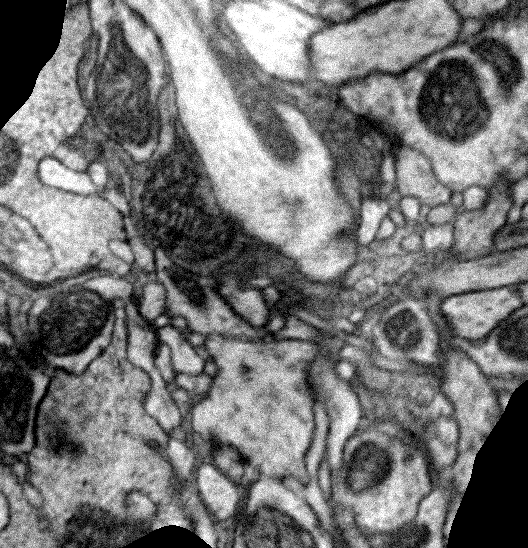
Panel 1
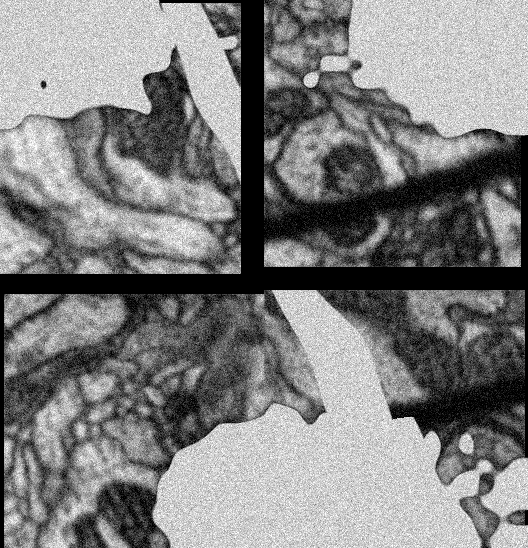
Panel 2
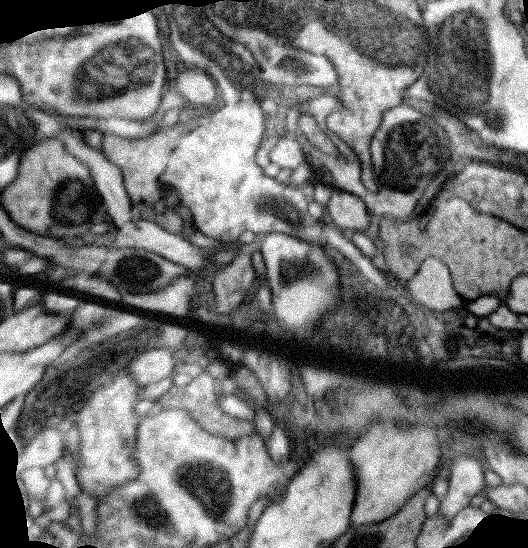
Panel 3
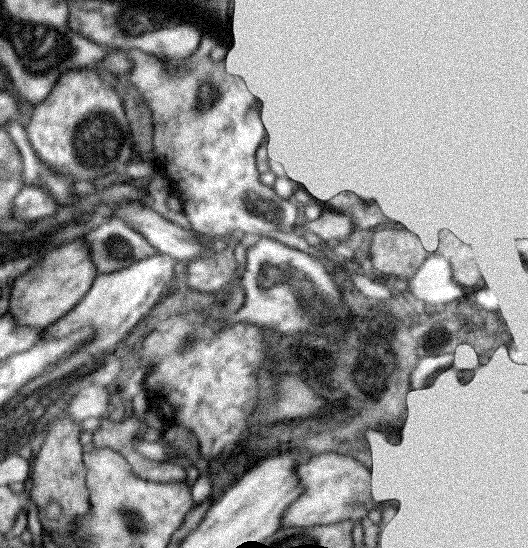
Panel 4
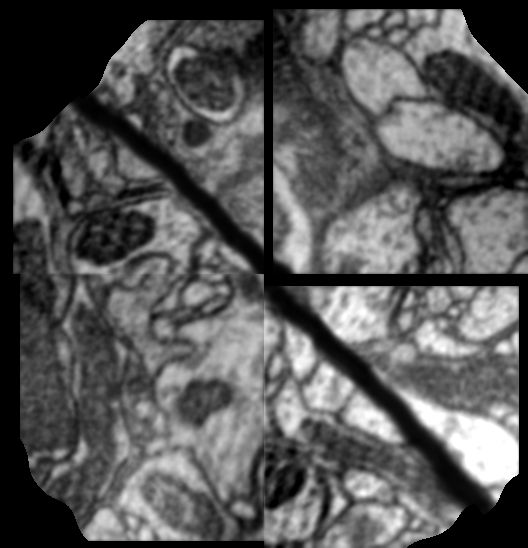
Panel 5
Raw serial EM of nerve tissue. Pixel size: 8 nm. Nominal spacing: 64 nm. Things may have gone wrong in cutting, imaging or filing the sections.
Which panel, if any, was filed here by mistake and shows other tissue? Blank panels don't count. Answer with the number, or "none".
none

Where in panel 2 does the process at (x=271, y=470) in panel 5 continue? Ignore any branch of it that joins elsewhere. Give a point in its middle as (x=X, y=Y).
(x=323, y=162)

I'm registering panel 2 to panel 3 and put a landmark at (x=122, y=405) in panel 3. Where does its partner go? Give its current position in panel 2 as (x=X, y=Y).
(x=67, y=425)

